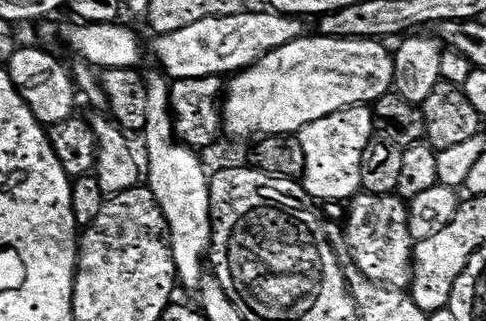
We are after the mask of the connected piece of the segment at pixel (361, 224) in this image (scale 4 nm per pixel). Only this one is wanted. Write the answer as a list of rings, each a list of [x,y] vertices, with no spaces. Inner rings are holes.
[[[360,193],[350,200],[347,208],[345,227],[347,227],[347,247],[351,250],[350,262],[357,265],[357,269],[369,281],[379,283],[382,287],[407,289],[411,286],[411,253],[413,240],[409,233],[408,204],[394,195],[369,195]]]

